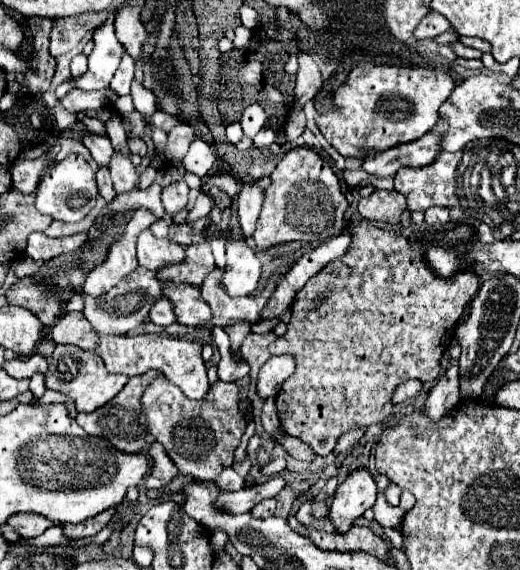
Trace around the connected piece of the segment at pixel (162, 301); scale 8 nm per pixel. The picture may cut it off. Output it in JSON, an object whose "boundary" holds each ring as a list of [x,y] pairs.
{"boundary":[[[157,297],[151,311],[149,311],[149,319],[159,325],[159,327],[165,327],[165,325],[171,325],[175,323],[175,315],[173,315],[173,305],[165,299],[165,297]]]}

